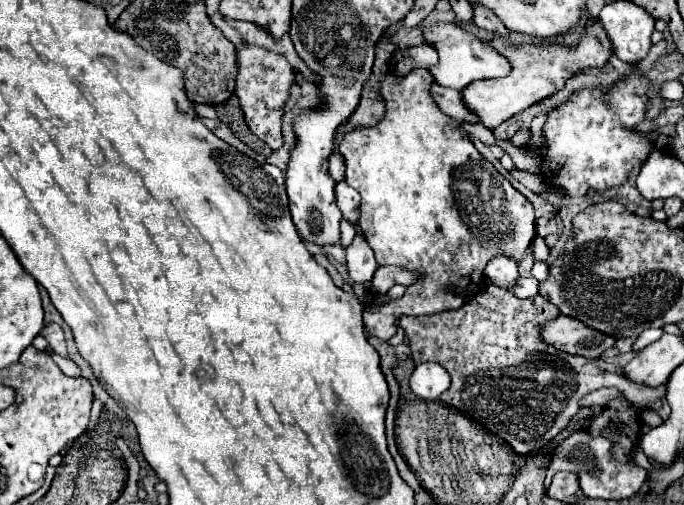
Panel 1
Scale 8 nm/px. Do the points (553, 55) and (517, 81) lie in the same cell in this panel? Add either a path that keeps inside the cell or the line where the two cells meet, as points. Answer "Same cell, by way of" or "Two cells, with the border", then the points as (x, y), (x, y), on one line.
Same cell, by way of (533, 69)

